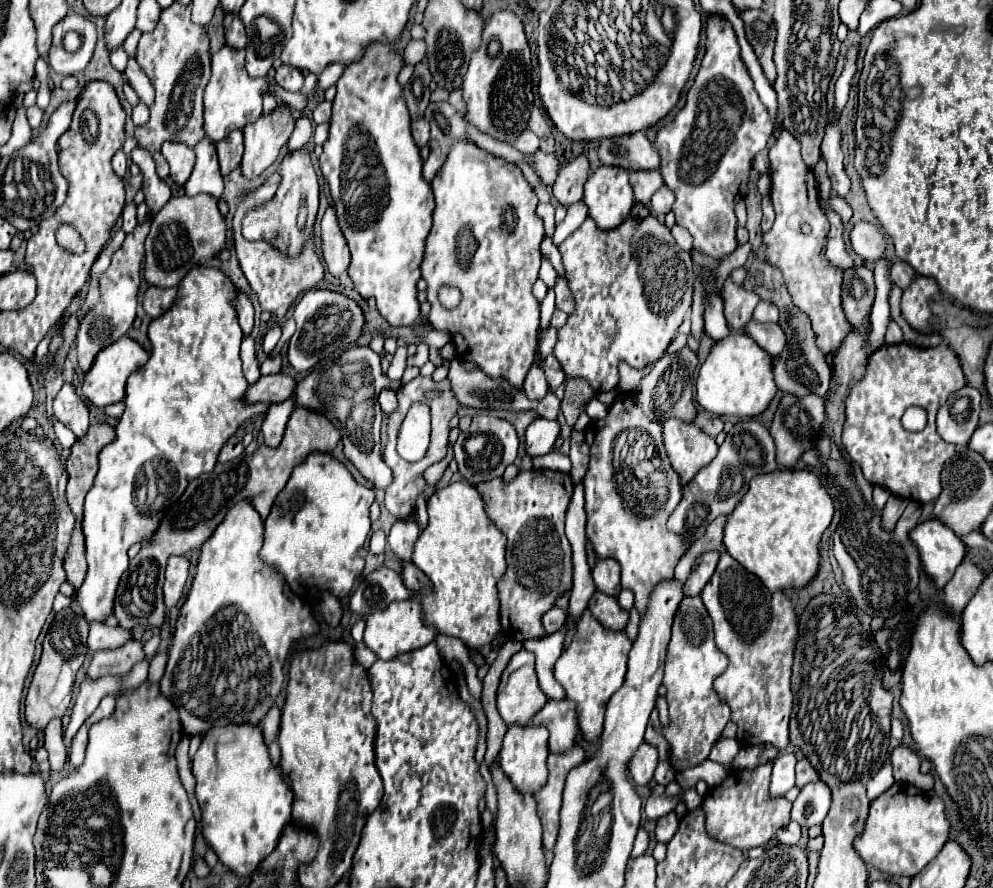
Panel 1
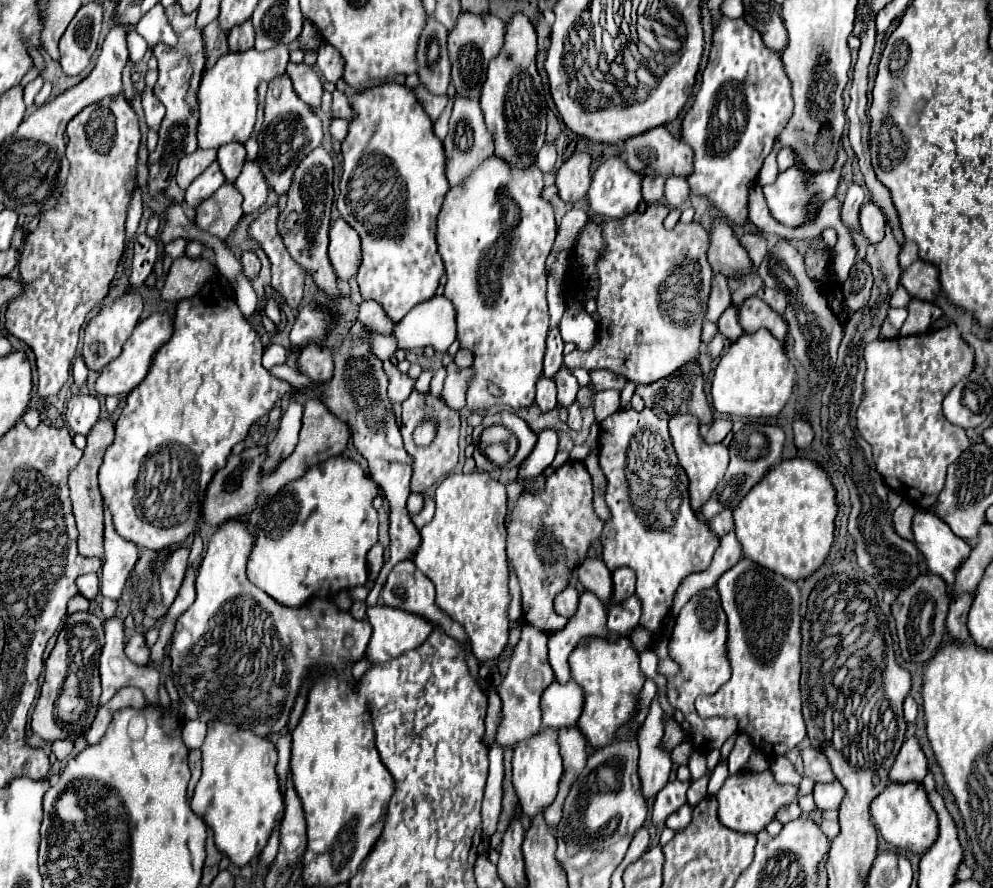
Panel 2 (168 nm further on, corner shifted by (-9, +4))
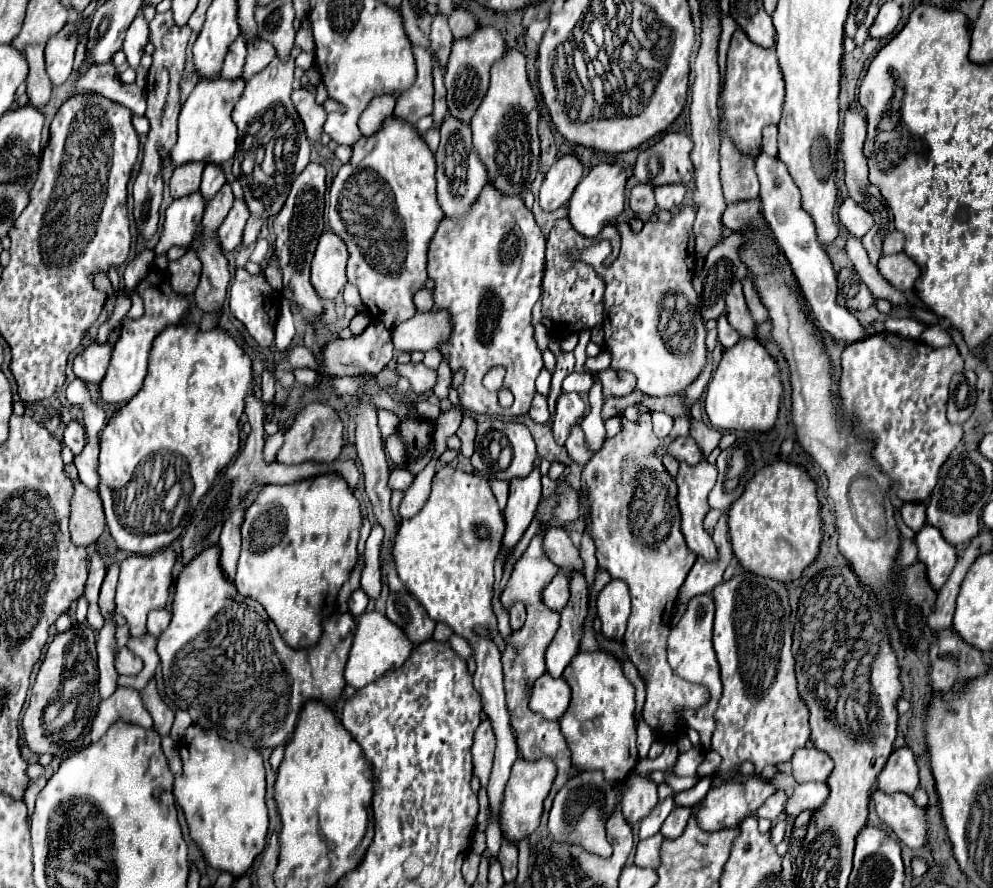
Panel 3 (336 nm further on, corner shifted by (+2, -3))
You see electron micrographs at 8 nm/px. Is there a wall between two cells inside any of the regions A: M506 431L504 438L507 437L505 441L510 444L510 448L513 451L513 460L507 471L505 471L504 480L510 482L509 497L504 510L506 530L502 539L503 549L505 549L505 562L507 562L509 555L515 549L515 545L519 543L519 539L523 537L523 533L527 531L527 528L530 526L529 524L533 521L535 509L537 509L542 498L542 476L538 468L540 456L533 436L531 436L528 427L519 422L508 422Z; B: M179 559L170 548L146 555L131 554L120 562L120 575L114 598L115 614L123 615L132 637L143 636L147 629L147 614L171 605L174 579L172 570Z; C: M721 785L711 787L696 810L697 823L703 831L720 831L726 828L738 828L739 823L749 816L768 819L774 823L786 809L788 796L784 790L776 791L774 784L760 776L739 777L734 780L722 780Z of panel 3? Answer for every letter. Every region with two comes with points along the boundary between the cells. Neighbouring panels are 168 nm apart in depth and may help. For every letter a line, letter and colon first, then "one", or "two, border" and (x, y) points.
A: two, border (537, 466), (525, 476), (516, 477), (509, 481)
B: one
C: two, border (776, 791), (755, 812), (756, 815)

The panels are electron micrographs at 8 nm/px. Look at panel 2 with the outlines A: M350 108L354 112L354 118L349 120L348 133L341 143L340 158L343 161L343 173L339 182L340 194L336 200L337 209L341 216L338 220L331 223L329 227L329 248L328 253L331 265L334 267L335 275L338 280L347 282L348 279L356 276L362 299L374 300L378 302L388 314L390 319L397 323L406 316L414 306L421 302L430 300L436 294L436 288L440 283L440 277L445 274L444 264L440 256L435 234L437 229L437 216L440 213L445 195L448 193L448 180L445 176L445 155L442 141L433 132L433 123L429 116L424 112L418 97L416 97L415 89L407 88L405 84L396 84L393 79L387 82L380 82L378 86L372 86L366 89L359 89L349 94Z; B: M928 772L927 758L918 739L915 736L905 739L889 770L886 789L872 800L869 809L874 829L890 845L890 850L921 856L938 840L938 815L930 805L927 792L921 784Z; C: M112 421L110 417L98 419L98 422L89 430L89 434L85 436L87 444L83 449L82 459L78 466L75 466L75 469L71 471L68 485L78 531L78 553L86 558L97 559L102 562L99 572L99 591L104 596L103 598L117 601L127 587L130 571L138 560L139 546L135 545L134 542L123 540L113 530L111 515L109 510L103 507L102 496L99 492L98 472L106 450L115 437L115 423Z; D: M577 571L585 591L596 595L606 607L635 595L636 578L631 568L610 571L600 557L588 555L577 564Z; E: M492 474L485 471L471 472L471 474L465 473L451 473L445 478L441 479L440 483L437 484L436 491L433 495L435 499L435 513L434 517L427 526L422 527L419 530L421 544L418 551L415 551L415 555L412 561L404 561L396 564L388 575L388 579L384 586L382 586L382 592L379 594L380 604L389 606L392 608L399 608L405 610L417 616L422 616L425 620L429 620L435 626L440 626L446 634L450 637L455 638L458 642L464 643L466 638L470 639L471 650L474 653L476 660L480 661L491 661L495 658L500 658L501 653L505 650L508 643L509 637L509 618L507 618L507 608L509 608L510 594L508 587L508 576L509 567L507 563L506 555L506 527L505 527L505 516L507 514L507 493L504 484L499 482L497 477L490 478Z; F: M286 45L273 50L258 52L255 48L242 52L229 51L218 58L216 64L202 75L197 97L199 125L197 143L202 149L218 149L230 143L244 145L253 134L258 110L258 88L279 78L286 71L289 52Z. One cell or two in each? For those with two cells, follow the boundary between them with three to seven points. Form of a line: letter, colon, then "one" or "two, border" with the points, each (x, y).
A: two, border (340, 217), (357, 233), (360, 239), (362, 256), (356, 274)
B: two, border (889, 781), (917, 781), (920, 783)
C: two, border (104, 507), (102, 510), (104, 528), (102, 561)
D: two, border (611, 571), (612, 587), (612, 602)
E: two, border (413, 561), (415, 567), (431, 582), (434, 588), (435, 605), (455, 621), (467, 637)
F: one

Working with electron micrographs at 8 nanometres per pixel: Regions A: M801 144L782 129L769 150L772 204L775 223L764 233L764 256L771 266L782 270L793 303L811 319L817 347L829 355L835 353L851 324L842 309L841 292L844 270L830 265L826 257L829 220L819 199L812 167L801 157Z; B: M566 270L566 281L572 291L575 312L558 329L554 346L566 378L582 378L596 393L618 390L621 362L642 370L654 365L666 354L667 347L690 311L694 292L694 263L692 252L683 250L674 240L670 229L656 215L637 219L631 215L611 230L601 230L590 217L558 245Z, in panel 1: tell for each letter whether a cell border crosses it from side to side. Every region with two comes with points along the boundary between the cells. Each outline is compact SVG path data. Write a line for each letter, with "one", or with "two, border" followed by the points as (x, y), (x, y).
A: one
B: one

